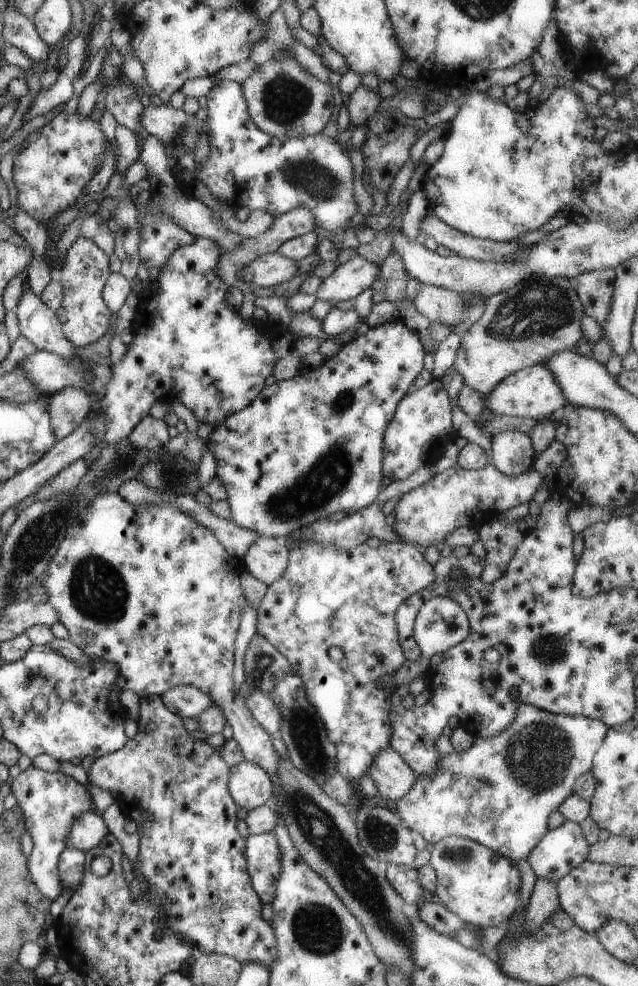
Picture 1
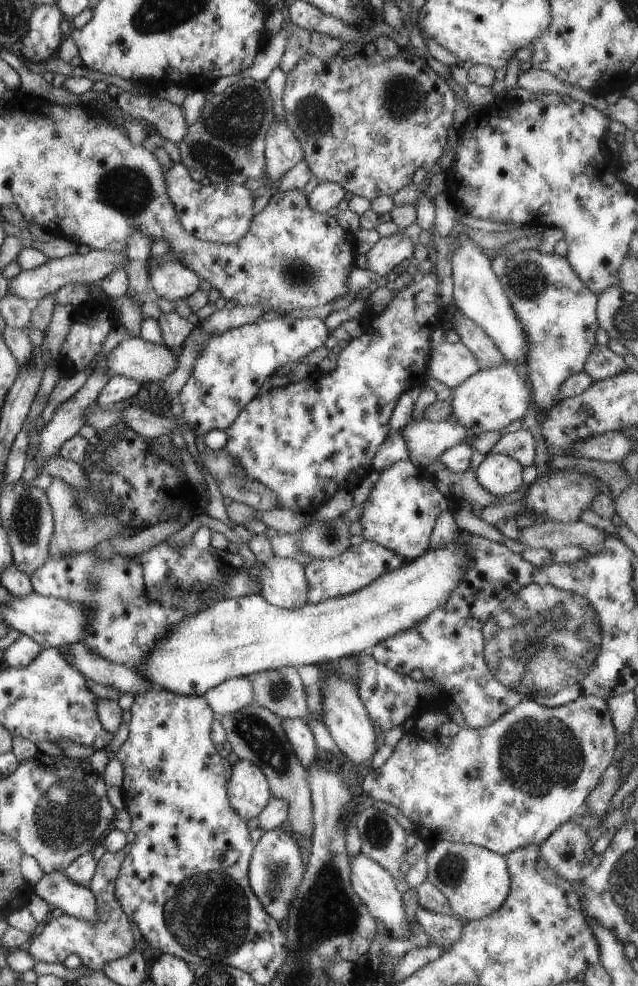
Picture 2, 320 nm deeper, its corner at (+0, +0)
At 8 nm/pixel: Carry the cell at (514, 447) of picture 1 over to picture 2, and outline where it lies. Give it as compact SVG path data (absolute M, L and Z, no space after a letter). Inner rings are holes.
M489 452L474 473L479 486L500 498L519 488L522 484L521 471L522 466L510 456Z

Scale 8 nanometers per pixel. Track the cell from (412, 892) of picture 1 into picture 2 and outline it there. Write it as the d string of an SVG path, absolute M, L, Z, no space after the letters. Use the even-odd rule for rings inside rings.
M418 906L415 911L416 921L421 932L428 935L430 944L437 944L446 951L460 939L464 922L454 915L440 915Z

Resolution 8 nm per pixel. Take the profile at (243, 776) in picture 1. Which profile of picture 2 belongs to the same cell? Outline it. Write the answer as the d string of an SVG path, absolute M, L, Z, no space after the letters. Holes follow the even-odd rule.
M238 759L231 767L226 793L233 810L246 821L257 816L270 797L261 769L243 759Z

